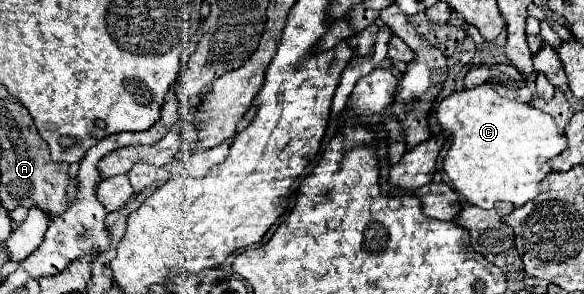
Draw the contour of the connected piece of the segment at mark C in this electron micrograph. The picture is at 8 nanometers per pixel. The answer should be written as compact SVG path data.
M489 86L459 90L441 100L437 120L451 142L443 160L443 170L465 198L465 204L493 208L495 202L523 206L539 196L539 184L551 174L549 160L567 148L565 132L555 120L529 104L519 104L499 96Z

